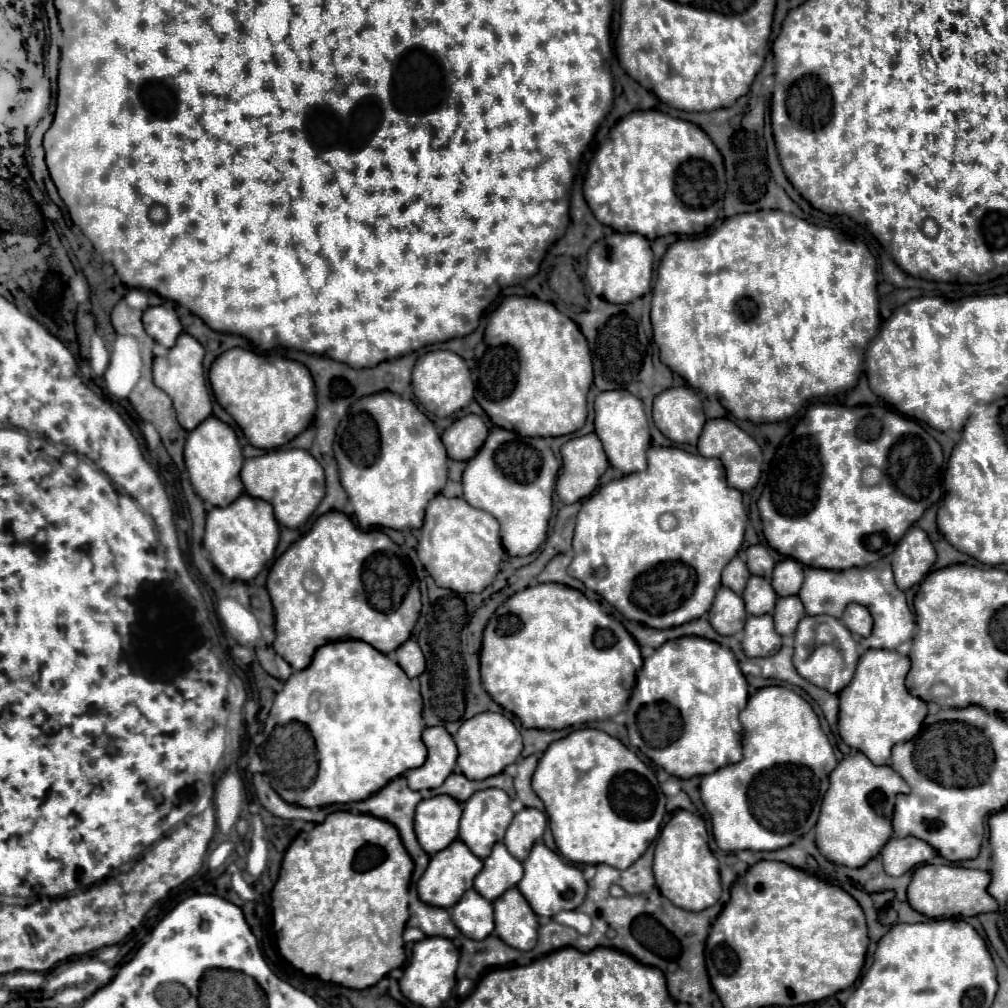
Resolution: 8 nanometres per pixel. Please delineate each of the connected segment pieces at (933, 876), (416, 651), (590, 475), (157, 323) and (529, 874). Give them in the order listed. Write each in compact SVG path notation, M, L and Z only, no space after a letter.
M922 865L912 873L912 881L908 885L908 903L912 909L930 919L974 917L998 909L998 903L986 891L988 885L990 875L986 871L964 869L954 865Z
M408 639L402 647L398 647L394 651L394 659L406 671L408 677L418 677L424 671L426 661L424 661L422 649L418 647L418 643L414 639Z
M596 433L574 437L560 449L562 473L556 483L556 493L562 503L576 503L588 497L608 469L608 459Z
M148 307L142 315L146 333L170 349L176 343L176 337L182 333L180 319L172 307Z
M536 843L528 855L524 865L524 877L518 883L518 889L522 895L526 895L526 901L540 917L552 917L564 909L578 909L586 897L588 885L578 867L564 861L558 853L550 851L544 843Z

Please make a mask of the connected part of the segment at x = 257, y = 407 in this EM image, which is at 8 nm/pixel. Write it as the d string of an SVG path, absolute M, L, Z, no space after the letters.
M236 347L222 353L212 363L208 379L216 401L238 423L254 447L282 447L300 435L314 420L314 381L310 371L298 361Z

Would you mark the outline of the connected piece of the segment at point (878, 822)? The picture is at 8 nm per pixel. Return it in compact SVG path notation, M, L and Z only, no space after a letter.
M860 751L844 757L830 773L830 787L822 799L822 811L814 829L814 845L820 855L836 865L864 867L892 837L894 799L898 793L908 791L910 787L892 767L876 767Z

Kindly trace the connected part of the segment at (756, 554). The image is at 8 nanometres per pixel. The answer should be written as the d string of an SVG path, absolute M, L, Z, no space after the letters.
M752 545L748 547L748 569L752 575L762 575L766 581L770 581L772 569L774 569L774 559L770 557L768 549L764 545Z

